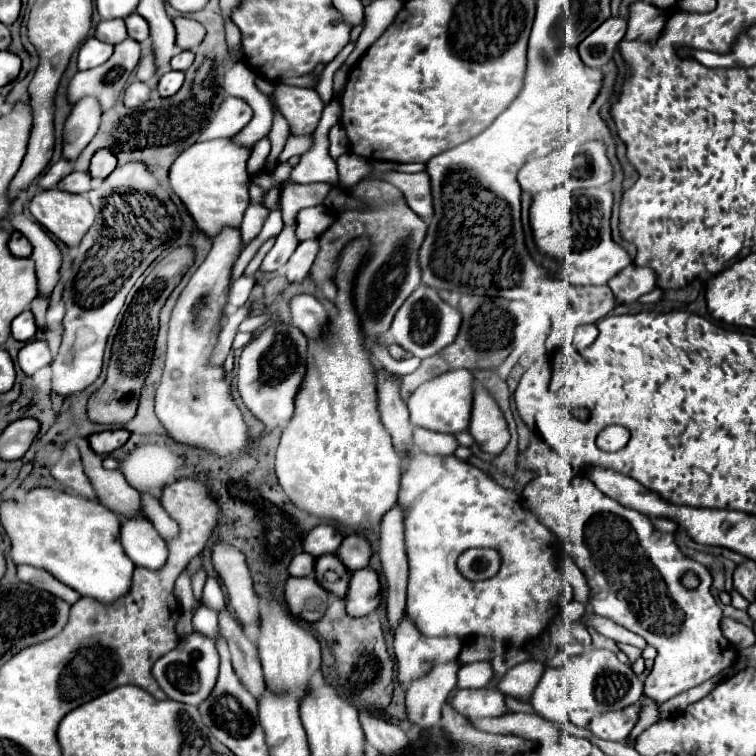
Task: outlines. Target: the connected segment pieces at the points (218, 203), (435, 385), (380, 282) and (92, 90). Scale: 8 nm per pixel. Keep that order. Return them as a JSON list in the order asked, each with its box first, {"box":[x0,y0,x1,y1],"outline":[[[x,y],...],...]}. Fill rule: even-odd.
[{"box":[168,138,250,240],"outline":[[[218,138],[210,142],[196,142],[190,148],[186,148],[168,172],[174,194],[184,202],[196,228],[210,240],[216,238],[226,226],[240,228],[242,224],[242,216],[250,204],[250,176],[246,172],[248,158],[248,148],[242,148],[228,138]]]},{"box":[408,370,474,434],"outline":[[[450,370],[442,376],[436,376],[422,386],[416,388],[416,392],[408,400],[410,420],[414,426],[422,426],[434,432],[454,434],[468,428],[470,412],[472,412],[472,384],[474,376],[470,370]]]},{"box":[312,180,428,344],"outline":[[[362,180],[348,192],[364,202],[374,204],[374,208],[338,214],[334,224],[318,238],[320,252],[312,266],[312,278],[318,286],[322,286],[324,282],[332,282],[334,278],[332,274],[336,272],[336,256],[346,246],[346,242],[350,242],[356,236],[370,238],[372,242],[370,258],[368,258],[368,264],[364,264],[364,268],[360,270],[360,276],[356,278],[354,298],[356,298],[358,316],[362,320],[362,330],[368,338],[368,344],[372,344],[372,340],[384,340],[396,310],[420,284],[418,250],[426,236],[428,224],[408,208],[398,188],[384,180]]]},{"box":[68,38,140,112],"outline":[[[132,38],[114,46],[110,60],[100,68],[78,72],[68,84],[68,102],[76,104],[84,96],[92,96],[100,102],[102,112],[112,108],[126,86],[126,80],[140,60],[140,44]]]}]

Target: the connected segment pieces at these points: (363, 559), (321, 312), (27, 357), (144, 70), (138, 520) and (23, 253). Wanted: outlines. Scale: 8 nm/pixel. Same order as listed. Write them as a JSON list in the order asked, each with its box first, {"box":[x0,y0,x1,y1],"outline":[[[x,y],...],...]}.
[{"box":[336,534,372,572],"outline":[[[350,534],[340,544],[336,556],[344,562],[344,566],[350,572],[354,572],[354,570],[360,570],[360,568],[368,566],[370,558],[372,558],[372,544],[362,534]]]},{"box":[290,294,328,340],"outline":[[[298,294],[290,300],[292,322],[306,334],[306,338],[316,340],[328,322],[328,312],[312,294]]]},{"box":[18,340,52,376],"outline":[[[34,340],[24,344],[24,348],[18,352],[18,364],[20,368],[32,376],[36,370],[40,370],[42,366],[48,366],[52,362],[52,354],[50,348],[46,344],[46,340]]]},{"box":[136,54,156,82],"outline":[[[148,54],[140,60],[138,70],[136,70],[136,78],[142,82],[148,82],[152,76],[156,74],[156,62],[154,62],[154,54]]]},{"box":[120,514,168,570],"outline":[[[142,514],[120,520],[120,542],[136,566],[158,570],[168,558],[168,546]]]},{"box":[8,232,32,258],"outline":[[[12,232],[12,236],[10,236],[10,242],[8,242],[8,248],[10,248],[10,252],[14,254],[14,256],[18,256],[18,258],[28,258],[30,254],[32,254],[32,244],[28,242],[28,238],[24,236],[24,234],[20,234],[20,232]]]}]

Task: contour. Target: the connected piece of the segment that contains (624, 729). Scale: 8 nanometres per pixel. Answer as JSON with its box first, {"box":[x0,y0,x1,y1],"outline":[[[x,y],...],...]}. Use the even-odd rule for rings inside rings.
{"box":[590,704,640,742],"outline":[[[640,704],[622,708],[620,712],[606,712],[590,722],[590,732],[602,740],[622,742],[640,718]]]}

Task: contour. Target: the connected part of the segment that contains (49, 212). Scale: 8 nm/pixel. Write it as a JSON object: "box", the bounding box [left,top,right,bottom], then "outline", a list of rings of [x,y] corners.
{"box":[30,188,96,246],"outline":[[[58,188],[38,192],[30,202],[30,212],[38,224],[42,224],[48,232],[52,232],[66,246],[78,246],[80,240],[84,238],[84,232],[88,232],[88,228],[96,219],[96,211],[86,196],[68,194],[68,192],[62,192]]]}

